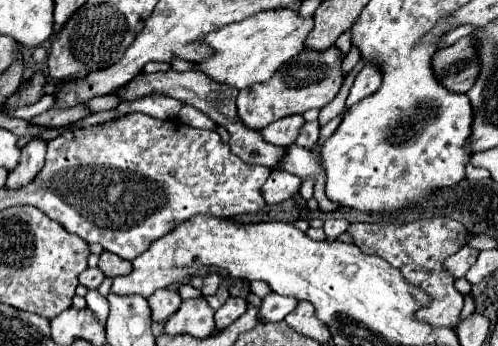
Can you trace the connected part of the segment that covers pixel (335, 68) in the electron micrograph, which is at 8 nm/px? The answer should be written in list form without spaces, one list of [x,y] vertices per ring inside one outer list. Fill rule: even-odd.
[[[331,46],[321,54],[313,54],[313,50],[305,50],[299,56],[285,62],[269,82],[259,82],[257,86],[249,86],[239,92],[237,96],[237,112],[243,124],[251,130],[261,130],[271,122],[291,116],[291,114],[305,114],[307,110],[321,110],[327,106],[339,92],[344,77],[341,72],[345,54]]]

